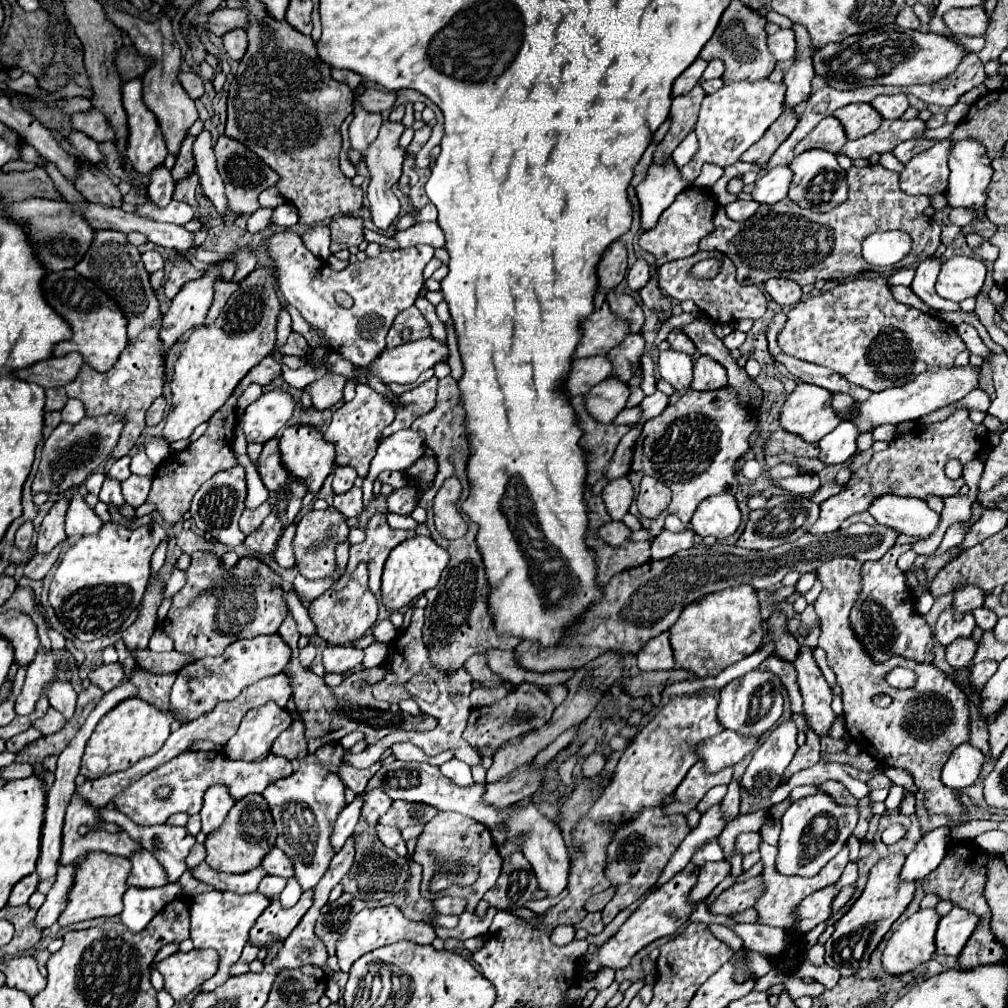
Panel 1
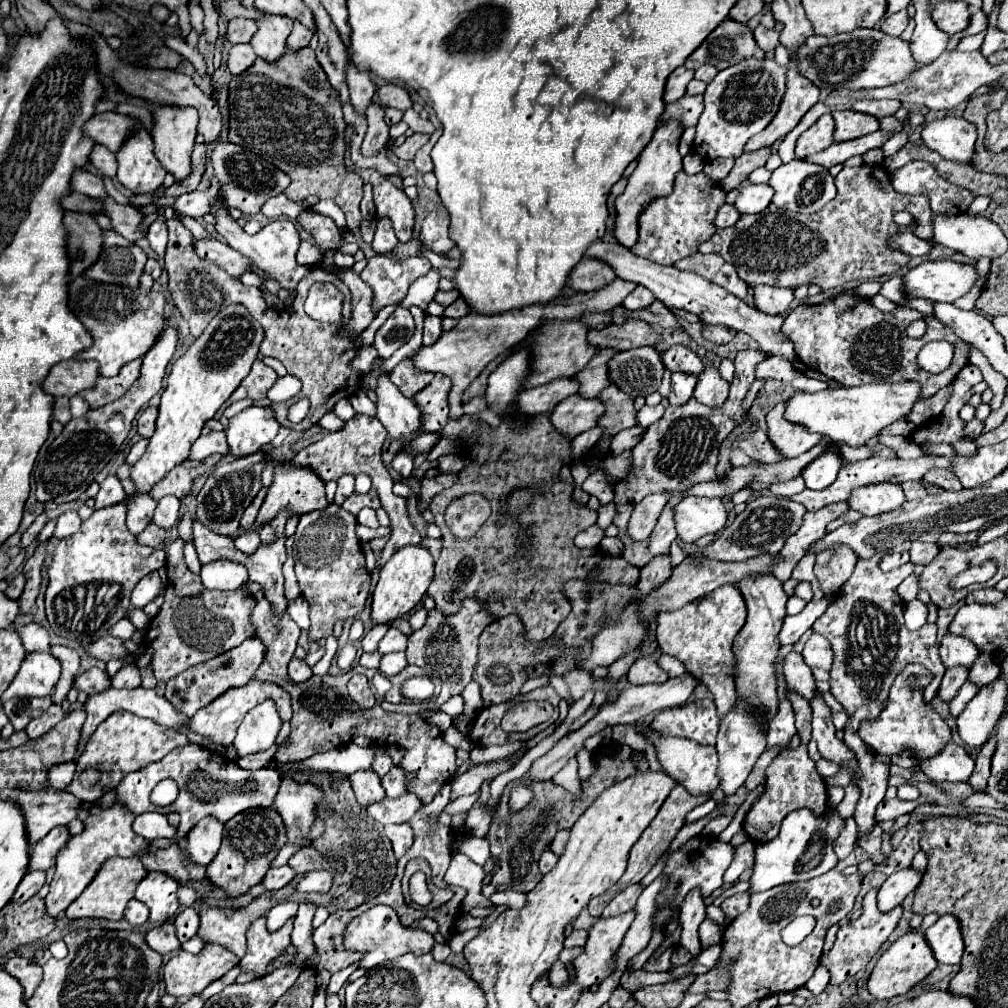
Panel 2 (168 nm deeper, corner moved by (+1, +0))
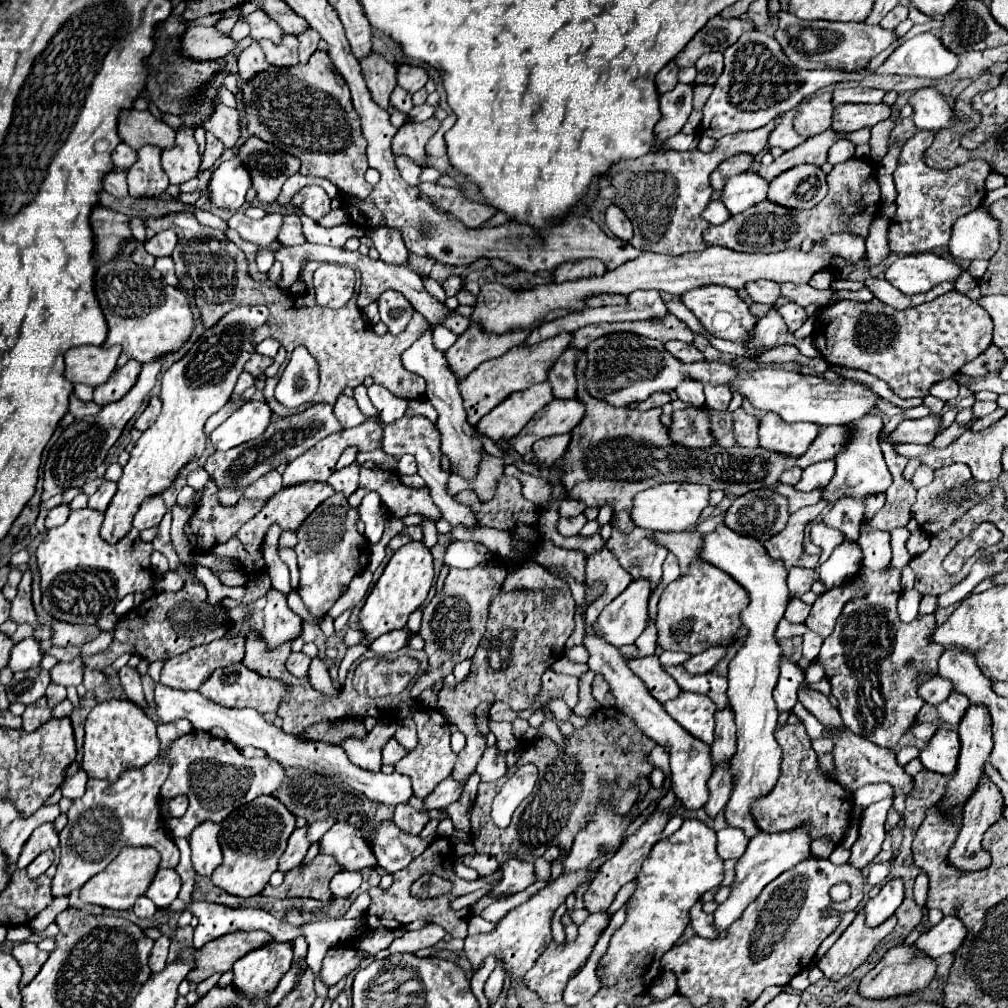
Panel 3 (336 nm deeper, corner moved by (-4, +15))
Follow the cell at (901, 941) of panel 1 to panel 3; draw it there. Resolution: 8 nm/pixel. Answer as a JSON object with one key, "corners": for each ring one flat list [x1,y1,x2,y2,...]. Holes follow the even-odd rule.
{"corners":[[897,944,885,952,881,962,859,982,859,992,865,998,889,998,897,994,909,994,919,988,925,988,935,976,935,960,925,956,915,944]]}

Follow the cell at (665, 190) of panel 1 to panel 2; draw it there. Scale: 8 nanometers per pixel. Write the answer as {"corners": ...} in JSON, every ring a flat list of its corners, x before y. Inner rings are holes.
{"corners":[[668,119,664,121,652,141,646,145,646,149,640,153,638,157,638,165,634,169,634,173,628,179,626,191,616,199,616,223,614,223,614,237,620,245,624,247,632,247,636,243,636,217,640,215,640,211,644,209,644,203,652,201,652,197,660,197,660,195,668,195,668,191,672,191,672,183,678,171,682,171,682,157,678,153,678,143,680,143,680,135,682,135,682,127,680,121,676,119]]}

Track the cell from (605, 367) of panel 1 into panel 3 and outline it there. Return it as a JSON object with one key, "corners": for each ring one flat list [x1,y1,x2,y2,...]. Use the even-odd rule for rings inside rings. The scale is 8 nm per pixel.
{"corners":[[547,380,541,384,533,384,533,388,527,388,525,392,515,392,513,396,507,396,497,408,493,408,493,412,485,414,479,420,477,430,491,440,513,438,551,400,553,394,549,392]]}

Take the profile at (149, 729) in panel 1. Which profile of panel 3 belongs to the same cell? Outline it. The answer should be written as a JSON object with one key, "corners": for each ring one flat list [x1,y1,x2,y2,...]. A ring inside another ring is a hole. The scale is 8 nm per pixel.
{"corners":[[113,698,97,704,85,722,85,752,81,768,89,778,115,782,121,772,141,768,159,754,161,740,155,732,157,724,145,714,145,710,131,700]]}

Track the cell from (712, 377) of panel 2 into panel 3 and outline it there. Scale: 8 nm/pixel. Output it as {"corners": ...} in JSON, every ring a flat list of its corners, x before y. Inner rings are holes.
{"corners":[[705,384,705,404,713,410,727,410,729,402,731,402,731,392,729,388,725,388,725,384]]}

